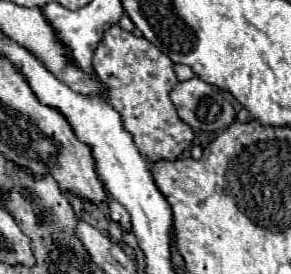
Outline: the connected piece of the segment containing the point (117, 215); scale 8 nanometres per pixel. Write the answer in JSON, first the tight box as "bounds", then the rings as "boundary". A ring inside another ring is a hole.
{"bounds":[108,201,132,233],"boundary":[[[108,201],[108,209],[110,209],[110,219],[116,221],[124,233],[130,233],[132,227],[130,227],[130,217],[128,217],[128,211],[118,203],[118,201]]]}

